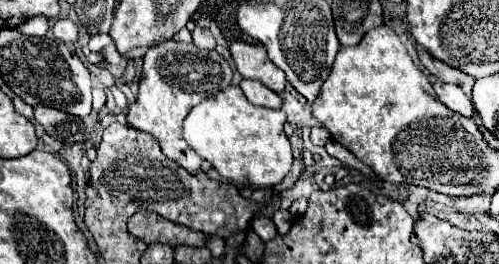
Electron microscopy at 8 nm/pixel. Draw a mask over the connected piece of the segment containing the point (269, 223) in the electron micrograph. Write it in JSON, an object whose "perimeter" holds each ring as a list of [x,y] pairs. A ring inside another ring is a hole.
{"perimeter":[[[261,215],[261,217],[255,217],[251,225],[253,225],[253,231],[255,231],[265,243],[277,237],[277,227],[275,227],[273,219],[269,219],[269,217],[263,217],[263,215]]]}

